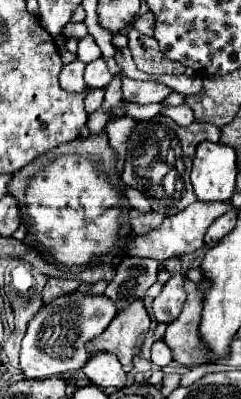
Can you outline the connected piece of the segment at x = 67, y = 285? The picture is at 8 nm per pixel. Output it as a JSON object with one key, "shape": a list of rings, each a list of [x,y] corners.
{"shape":[[[50,278],[42,290],[42,298],[44,298],[44,304],[52,302],[54,298],[62,296],[62,294],[68,294],[68,292],[74,292],[78,286],[82,284],[82,280],[76,280],[76,278]]]}

